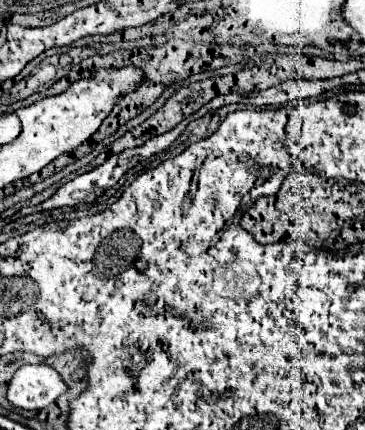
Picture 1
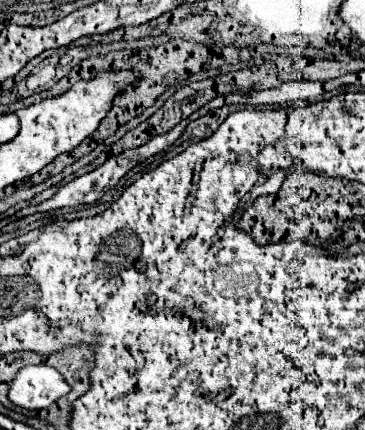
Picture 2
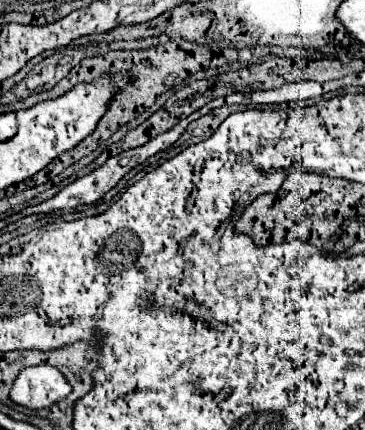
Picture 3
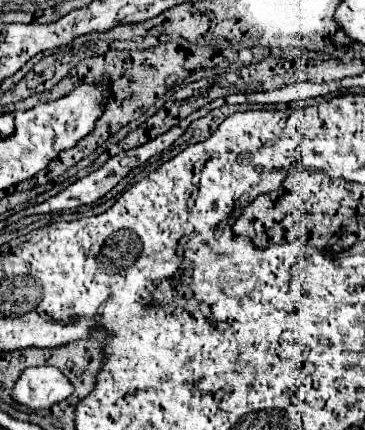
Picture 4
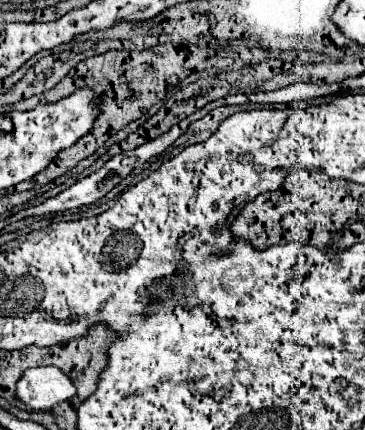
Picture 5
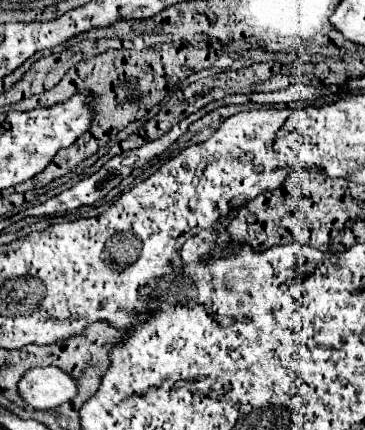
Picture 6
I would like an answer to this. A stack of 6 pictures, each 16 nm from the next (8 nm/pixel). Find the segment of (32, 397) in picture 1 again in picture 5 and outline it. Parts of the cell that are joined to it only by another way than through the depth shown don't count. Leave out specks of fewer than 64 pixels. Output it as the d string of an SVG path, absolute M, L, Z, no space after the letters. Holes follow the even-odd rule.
M56 366L30 368L16 384L16 394L34 410L50 410L76 396L76 386Z

